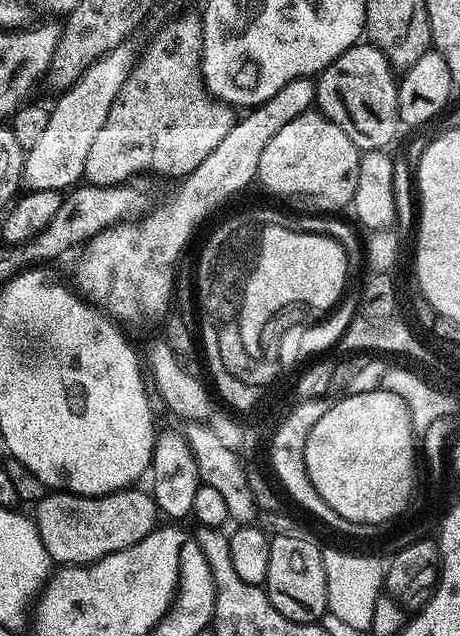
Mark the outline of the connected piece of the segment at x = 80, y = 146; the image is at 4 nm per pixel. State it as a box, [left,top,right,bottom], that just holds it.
[22,44,132,190]

